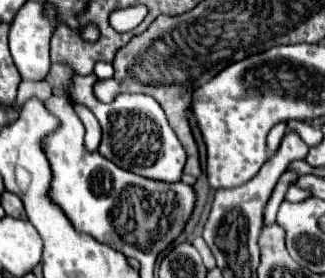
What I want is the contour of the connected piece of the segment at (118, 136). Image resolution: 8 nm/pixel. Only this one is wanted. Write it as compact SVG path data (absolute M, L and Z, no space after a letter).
M75 75L69 85L69 97L73 99L73 103L87 105L99 119L103 129L99 153L117 163L119 167L125 167L127 171L133 171L137 175L179 181L183 175L187 153L181 141L177 139L175 131L169 127L169 121L161 105L149 95L131 93L119 93L109 105L97 103L97 99L93 99L93 81L89 81L89 77L91 75Z

